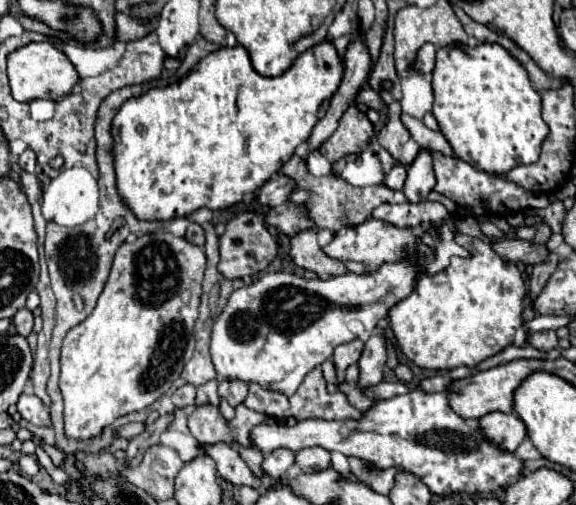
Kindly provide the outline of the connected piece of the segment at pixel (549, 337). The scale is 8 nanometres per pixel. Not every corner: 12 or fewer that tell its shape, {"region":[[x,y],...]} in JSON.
{"region":[[554,330],[532,334],[530,344],[548,352],[558,346]]}

